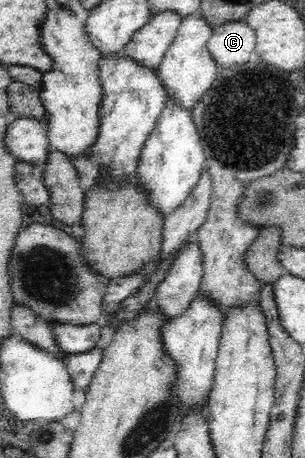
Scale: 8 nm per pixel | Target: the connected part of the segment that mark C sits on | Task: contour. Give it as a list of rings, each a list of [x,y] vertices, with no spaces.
[[[245,19],[225,21],[212,30],[208,47],[219,67],[243,64],[255,57],[255,30]]]

